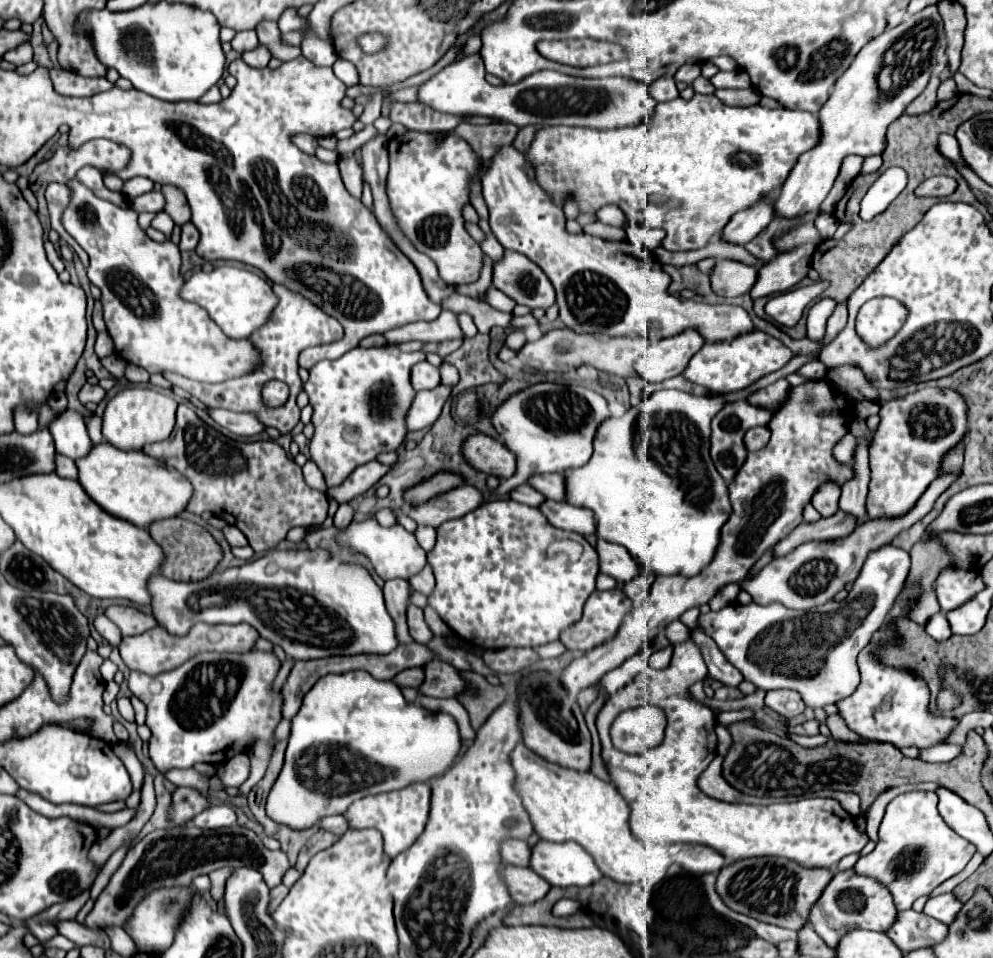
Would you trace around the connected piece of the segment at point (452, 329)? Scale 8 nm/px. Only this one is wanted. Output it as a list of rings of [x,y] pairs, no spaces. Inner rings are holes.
[[[442,310],[442,314],[432,322],[410,322],[400,328],[392,328],[384,332],[384,338],[388,344],[402,344],[410,340],[422,340],[422,342],[444,342],[452,338],[464,340],[464,332],[458,326],[456,314],[450,310]]]

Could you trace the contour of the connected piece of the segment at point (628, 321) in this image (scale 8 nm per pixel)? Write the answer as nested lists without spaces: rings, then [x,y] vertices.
[[[514,146],[502,148],[492,158],[488,172],[482,176],[482,188],[494,236],[504,248],[528,256],[544,270],[544,274],[556,288],[556,304],[560,308],[560,320],[570,330],[594,336],[646,336],[652,342],[670,338],[674,334],[682,334],[690,328],[694,328],[704,338],[704,342],[726,342],[754,330],[754,324],[744,308],[728,304],[712,306],[706,302],[678,300],[670,296],[668,294],[670,276],[662,270],[662,266],[656,260],[644,262],[634,254],[628,254],[628,246],[624,240],[602,240],[588,236],[584,232],[580,234],[566,232],[566,216],[562,206],[546,190],[542,190],[542,186],[536,180],[534,168],[526,160],[526,156],[518,152]]]

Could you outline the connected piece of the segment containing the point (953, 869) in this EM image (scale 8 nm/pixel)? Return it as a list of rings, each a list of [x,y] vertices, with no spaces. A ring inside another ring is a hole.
[[[906,792],[894,798],[880,824],[880,842],[874,852],[860,858],[854,870],[862,876],[870,876],[884,884],[898,912],[908,910],[912,902],[924,894],[930,894],[944,880],[962,872],[976,852],[976,846],[958,836],[938,812],[936,792]]]

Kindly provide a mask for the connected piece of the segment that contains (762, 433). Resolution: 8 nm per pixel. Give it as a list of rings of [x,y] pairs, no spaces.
[[[766,426],[764,428],[750,428],[744,436],[744,444],[750,452],[764,448],[768,444],[768,440],[770,440],[770,430]]]

